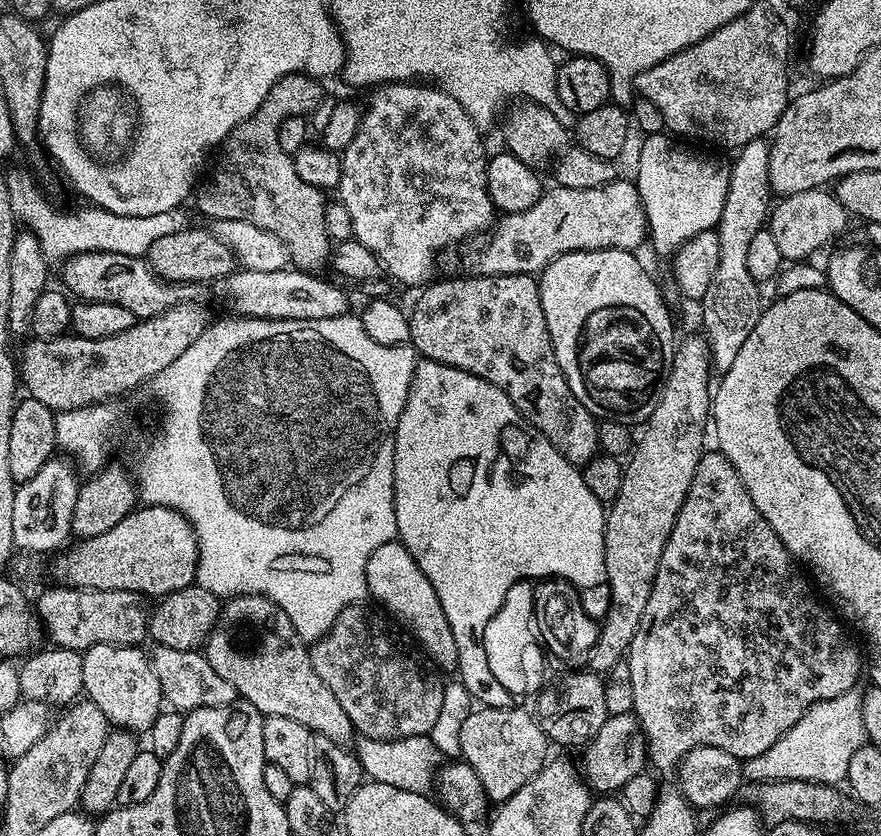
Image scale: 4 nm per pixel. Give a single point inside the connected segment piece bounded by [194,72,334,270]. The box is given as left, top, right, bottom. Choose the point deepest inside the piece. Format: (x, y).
(254, 180)

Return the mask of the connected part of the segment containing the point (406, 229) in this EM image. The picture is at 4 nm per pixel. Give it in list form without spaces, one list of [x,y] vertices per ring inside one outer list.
[[[389,82],[381,84],[371,93],[368,100],[368,108],[363,109],[358,134],[350,142],[350,146],[342,153],[342,178],[338,189],[338,200],[350,210],[350,222],[352,223],[352,235],[355,240],[362,242],[366,250],[370,250],[380,261],[383,271],[387,273],[393,281],[401,280],[404,284],[420,284],[424,286],[433,279],[432,267],[436,264],[436,255],[443,248],[448,248],[451,244],[456,244],[459,240],[468,240],[471,236],[487,233],[494,224],[494,209],[492,199],[488,193],[486,184],[486,170],[488,169],[489,153],[484,153],[484,140],[481,129],[477,128],[466,110],[450,94],[446,94],[441,88],[435,86],[421,86],[416,82]]]

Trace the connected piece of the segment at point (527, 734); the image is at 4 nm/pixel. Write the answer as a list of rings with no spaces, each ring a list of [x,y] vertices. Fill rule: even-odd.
[[[509,706],[506,708],[486,708],[473,710],[461,728],[461,757],[478,774],[478,782],[486,790],[489,801],[508,800],[530,778],[539,774],[549,759],[550,741],[540,728],[540,722],[531,711]]]

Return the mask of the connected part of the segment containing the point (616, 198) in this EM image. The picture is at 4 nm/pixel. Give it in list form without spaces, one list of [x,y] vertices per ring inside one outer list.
[[[617,178],[606,186],[574,190],[552,186],[530,206],[530,210],[509,212],[495,221],[485,244],[464,260],[463,271],[477,276],[539,274],[563,252],[589,252],[603,248],[636,250],[648,236],[648,219],[635,183]]]

